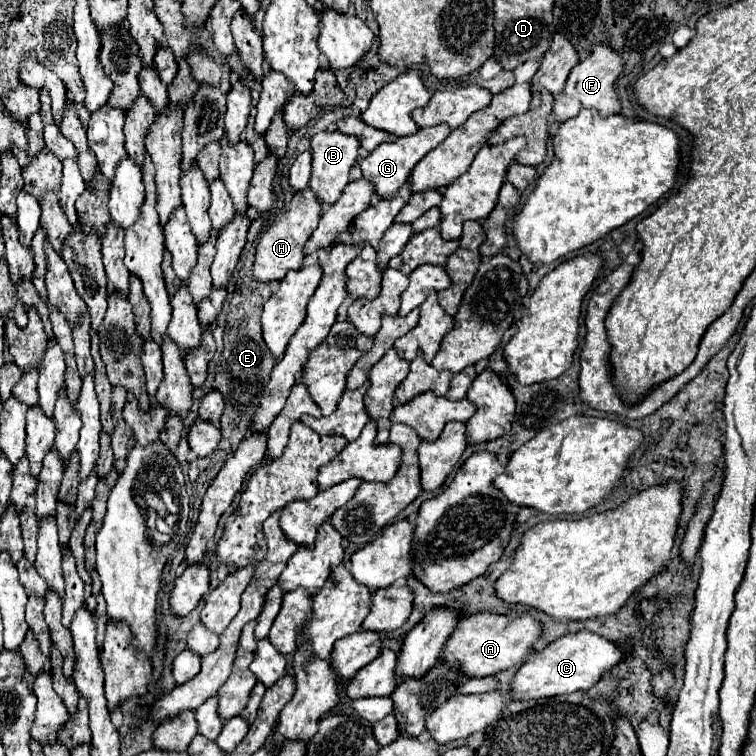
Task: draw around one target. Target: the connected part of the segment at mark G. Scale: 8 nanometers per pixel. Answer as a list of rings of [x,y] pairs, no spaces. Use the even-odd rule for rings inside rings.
[[[434,125],[434,127],[424,127],[418,129],[418,133],[400,137],[394,141],[386,141],[378,145],[368,157],[360,159],[356,165],[362,169],[362,177],[368,179],[374,185],[374,193],[380,195],[382,199],[390,199],[396,195],[396,191],[408,183],[408,177],[414,169],[414,165],[434,147],[438,147],[446,137],[450,135],[450,129],[446,125]]]

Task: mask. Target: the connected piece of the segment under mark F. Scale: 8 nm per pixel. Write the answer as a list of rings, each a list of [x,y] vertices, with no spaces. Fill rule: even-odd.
[[[596,45],[592,49],[592,53],[582,59],[578,65],[574,65],[574,71],[570,71],[570,77],[566,81],[566,89],[558,95],[554,95],[554,107],[552,107],[552,115],[554,121],[564,123],[570,117],[574,117],[582,107],[590,107],[590,109],[598,109],[598,113],[602,113],[604,117],[614,115],[620,111],[620,101],[616,97],[616,79],[624,69],[624,61],[618,53],[614,53],[610,47],[606,45]]]

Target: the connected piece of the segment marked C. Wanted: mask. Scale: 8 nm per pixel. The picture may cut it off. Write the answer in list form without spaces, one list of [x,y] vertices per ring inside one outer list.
[[[578,631],[572,635],[564,635],[550,643],[546,649],[538,651],[534,659],[526,661],[512,677],[510,691],[514,701],[524,699],[550,699],[556,695],[566,695],[574,691],[590,689],[606,671],[610,671],[618,661],[626,657],[628,649],[622,649],[622,645],[610,643],[604,637],[592,633],[592,631]]]

